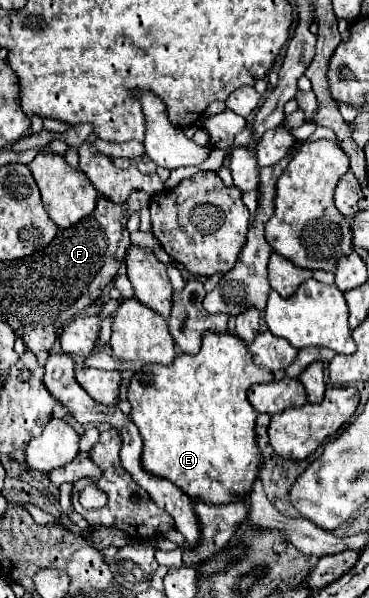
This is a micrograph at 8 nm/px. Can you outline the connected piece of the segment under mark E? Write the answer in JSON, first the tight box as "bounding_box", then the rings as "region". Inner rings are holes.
{"bounding_box":[128,331,272,505],"region":[[[228,331],[204,333],[202,349],[196,355],[182,353],[170,365],[144,365],[142,371],[134,373],[128,387],[128,401],[132,405],[130,417],[138,425],[144,439],[144,469],[158,477],[170,479],[186,495],[198,497],[204,503],[226,505],[248,497],[252,483],[258,477],[262,455],[254,433],[254,421],[258,413],[248,403],[246,391],[250,385],[270,381],[272,373],[264,367],[254,365],[248,345]]]}

